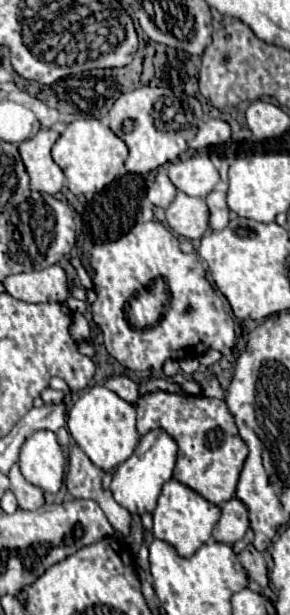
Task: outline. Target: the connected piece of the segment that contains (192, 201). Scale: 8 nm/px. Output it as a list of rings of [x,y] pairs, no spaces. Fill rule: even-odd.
[[[177,192],[171,206],[165,210],[169,228],[187,240],[199,240],[207,230],[207,206],[203,198],[191,198],[183,192]]]

